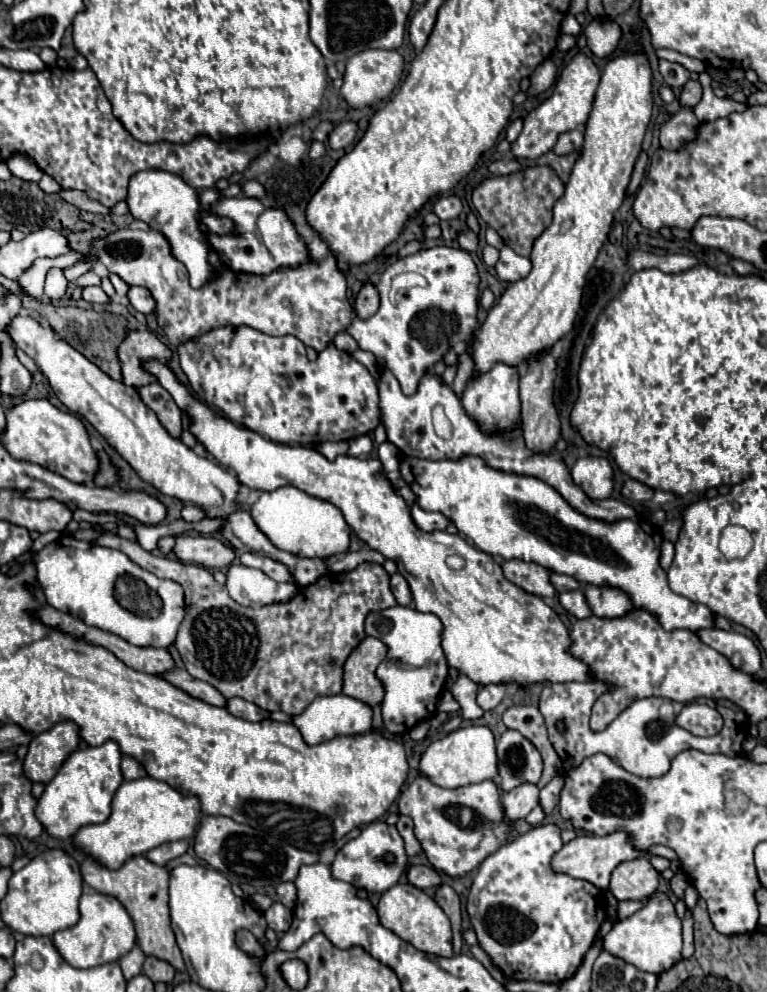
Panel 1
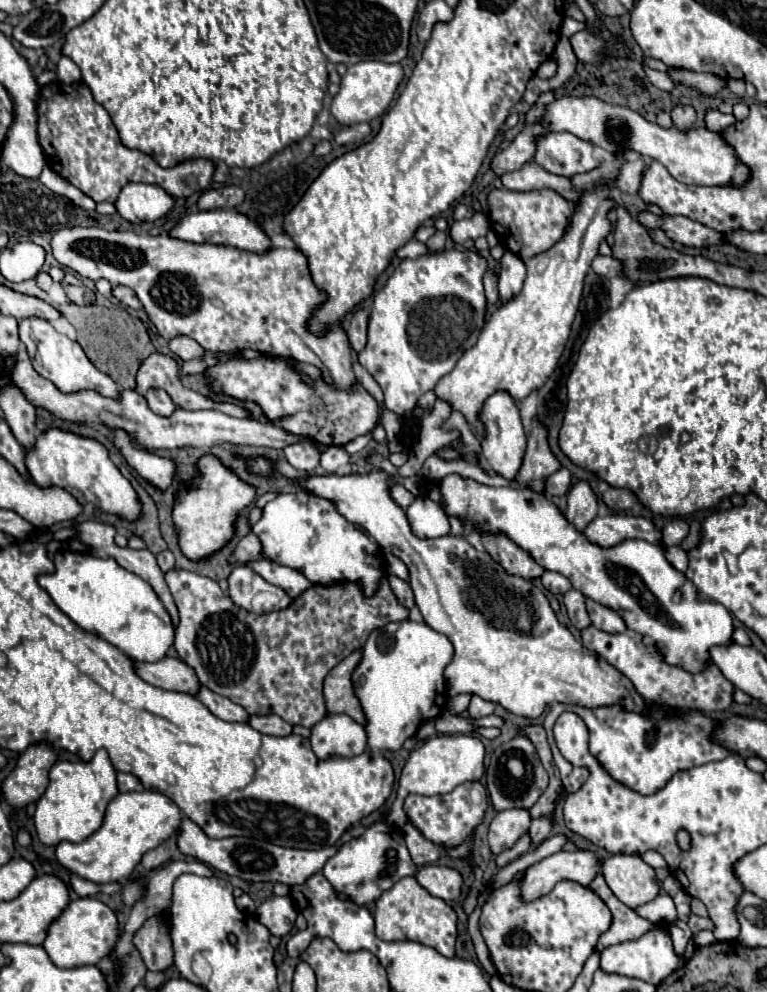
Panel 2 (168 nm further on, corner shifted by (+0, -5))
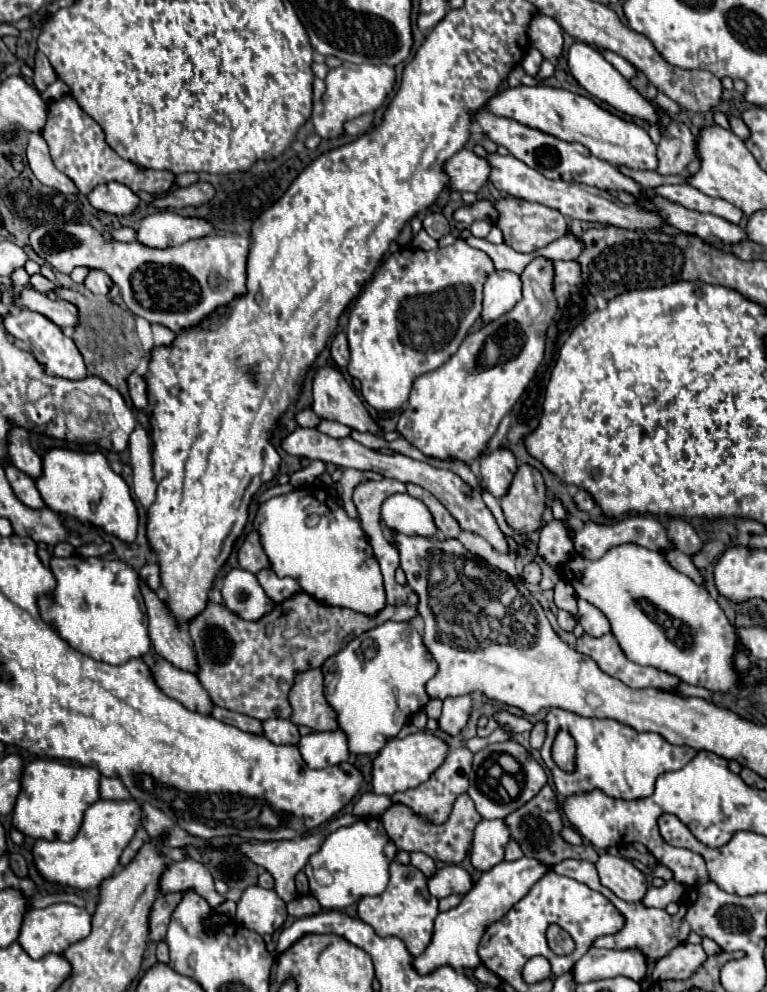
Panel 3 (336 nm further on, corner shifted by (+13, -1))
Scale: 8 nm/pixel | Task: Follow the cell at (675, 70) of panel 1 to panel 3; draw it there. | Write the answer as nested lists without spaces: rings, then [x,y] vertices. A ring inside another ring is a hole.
[[[602,49],[600,51],[600,55],[620,73],[620,75],[624,75],[626,79],[632,79],[634,75],[636,75],[636,69],[624,59],[624,57],[620,57],[620,55],[616,55],[616,53],[612,53],[612,51],[608,51],[608,49]]]

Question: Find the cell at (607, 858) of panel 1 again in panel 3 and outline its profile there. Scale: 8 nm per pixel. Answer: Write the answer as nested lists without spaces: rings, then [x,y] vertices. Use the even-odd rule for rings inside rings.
[[[522,857],[512,863],[502,861],[496,867],[492,867],[490,871],[482,873],[478,883],[474,885],[474,889],[462,897],[460,905],[456,905],[454,909],[440,913],[436,917],[432,941],[430,941],[428,949],[420,957],[416,957],[412,963],[412,967],[416,967],[416,971],[418,971],[418,975],[428,975],[444,965],[450,965],[456,971],[468,971],[468,969],[474,969],[476,965],[480,965],[478,943],[484,937],[484,931],[496,919],[502,919],[530,891],[530,887],[540,877],[544,877],[548,871],[550,871],[550,867],[544,867],[534,859]]]

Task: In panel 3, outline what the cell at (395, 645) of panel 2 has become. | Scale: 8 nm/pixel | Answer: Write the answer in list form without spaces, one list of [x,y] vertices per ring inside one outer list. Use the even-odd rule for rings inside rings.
[[[386,621],[366,631],[364,635],[350,641],[348,647],[344,647],[340,653],[328,657],[326,663],[322,665],[324,697],[328,699],[332,711],[336,711],[338,729],[344,731],[344,735],[348,735],[350,753],[374,755],[384,747],[386,739],[396,737],[400,729],[410,721],[410,717],[416,711],[424,709],[424,705],[430,701],[424,687],[432,679],[432,675],[436,675],[436,671],[438,671],[436,661],[424,647],[418,631],[410,623],[396,623],[396,621]]]

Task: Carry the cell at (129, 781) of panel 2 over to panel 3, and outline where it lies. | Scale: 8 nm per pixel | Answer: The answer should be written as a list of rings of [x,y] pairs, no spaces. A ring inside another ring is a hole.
[[[102,777],[100,779],[100,797],[110,799],[110,801],[124,801],[124,799],[128,799],[128,789],[124,787],[124,783],[120,779]]]

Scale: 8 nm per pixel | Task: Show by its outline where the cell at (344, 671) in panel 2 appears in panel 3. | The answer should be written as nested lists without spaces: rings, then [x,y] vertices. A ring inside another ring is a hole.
[[[310,669],[300,673],[288,693],[294,725],[306,725],[314,731],[336,731],[336,713],[330,709],[322,695],[322,673],[320,669]]]

